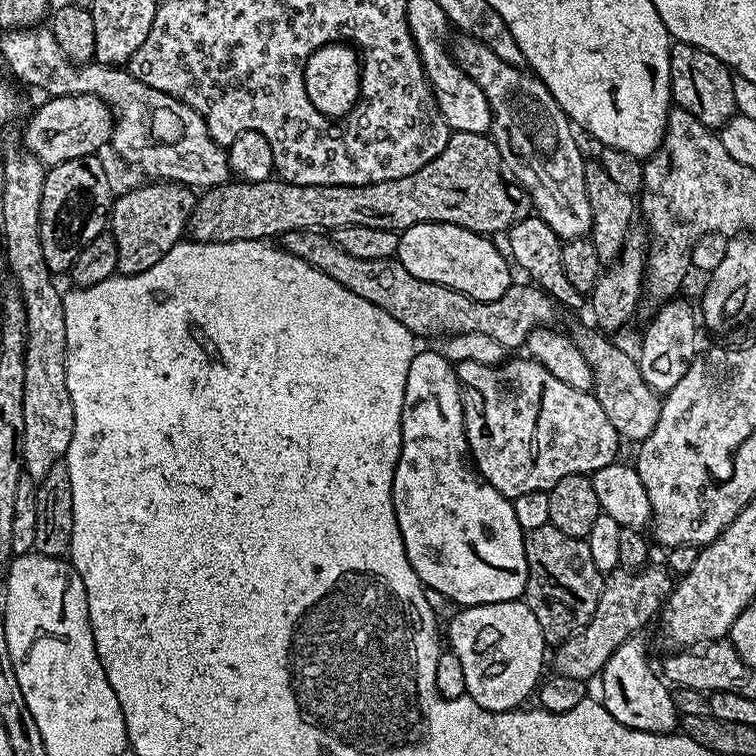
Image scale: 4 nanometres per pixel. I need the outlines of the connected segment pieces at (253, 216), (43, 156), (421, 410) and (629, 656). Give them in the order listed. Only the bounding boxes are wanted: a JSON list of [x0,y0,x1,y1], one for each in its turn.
[[186,132,532,244],[23,96,112,166],[392,350,528,606],[598,634,678,731]]

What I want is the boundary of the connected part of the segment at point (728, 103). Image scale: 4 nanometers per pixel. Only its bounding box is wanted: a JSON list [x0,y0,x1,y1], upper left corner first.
[670,43,737,130]

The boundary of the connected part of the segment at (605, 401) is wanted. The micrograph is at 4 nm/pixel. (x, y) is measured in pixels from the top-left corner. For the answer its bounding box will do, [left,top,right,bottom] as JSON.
[571,327,661,444]

